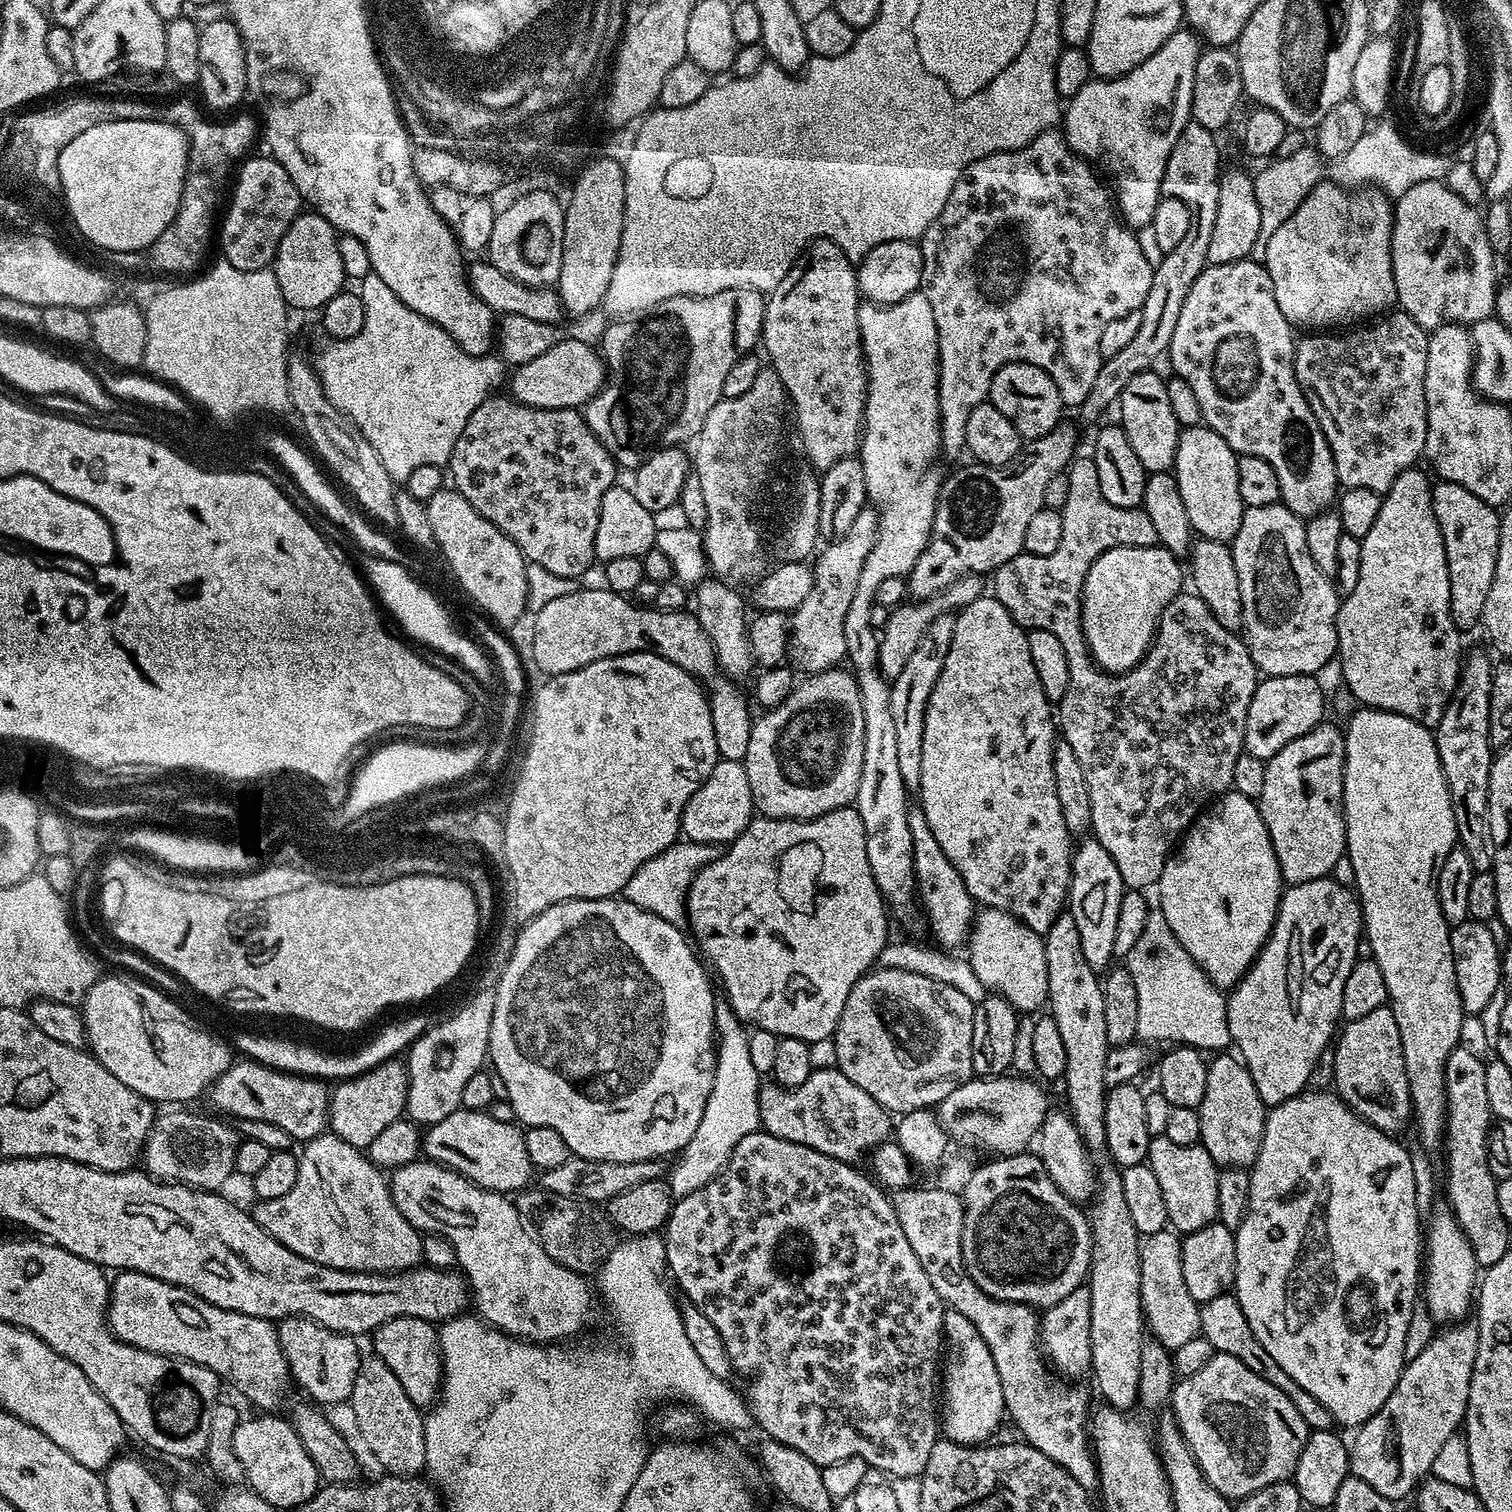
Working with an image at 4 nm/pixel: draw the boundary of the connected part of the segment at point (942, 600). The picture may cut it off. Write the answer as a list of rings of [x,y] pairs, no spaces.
[[[979,575],[963,576],[949,586],[945,592],[939,592],[936,596],[928,600],[916,600],[915,602],[901,602],[887,613],[887,620],[884,621],[882,631],[879,633],[880,649],[878,650],[878,664],[883,676],[895,678],[902,674],[902,669],[906,666],[906,658],[914,654],[914,646],[918,646],[918,638],[926,634],[926,626],[934,622],[934,618],[945,614],[955,613],[961,608],[970,606],[978,597],[985,595],[986,584]]]

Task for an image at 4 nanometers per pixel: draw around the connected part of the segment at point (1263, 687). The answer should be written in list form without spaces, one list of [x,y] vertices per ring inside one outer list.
[[[1269,676],[1261,679],[1254,690],[1254,698],[1250,698],[1250,710],[1246,714],[1244,751],[1267,762],[1282,750],[1282,746],[1290,746],[1294,738],[1302,738],[1302,734],[1317,728],[1325,719],[1324,704],[1326,708],[1326,696],[1324,700],[1318,681],[1316,676]]]

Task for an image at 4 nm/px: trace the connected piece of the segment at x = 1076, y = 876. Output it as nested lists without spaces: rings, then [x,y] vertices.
[[[1095,838],[1081,839],[1072,853],[1072,884],[1068,887],[1067,907],[1078,926],[1082,955],[1098,974],[1103,973],[1114,960],[1114,934],[1118,931],[1118,910],[1122,906],[1125,891],[1122,874],[1118,874],[1118,866],[1114,866],[1114,858],[1106,854],[1106,846],[1102,846]]]

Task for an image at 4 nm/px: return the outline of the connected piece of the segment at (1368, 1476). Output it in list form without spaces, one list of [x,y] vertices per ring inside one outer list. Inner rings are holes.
[[[1457,1322],[1447,1330],[1437,1331],[1436,1335],[1418,1354],[1418,1358],[1405,1363],[1398,1378],[1398,1386],[1386,1398],[1382,1410],[1374,1414],[1359,1428],[1355,1429],[1353,1440],[1350,1440],[1348,1467],[1351,1475],[1362,1478],[1373,1490],[1378,1490],[1382,1498],[1400,1502],[1403,1496],[1411,1497],[1418,1485],[1431,1473],[1434,1458],[1446,1440],[1457,1435],[1464,1422],[1464,1411],[1468,1409],[1470,1378],[1474,1370],[1474,1358],[1478,1354],[1478,1330],[1475,1323]]]

